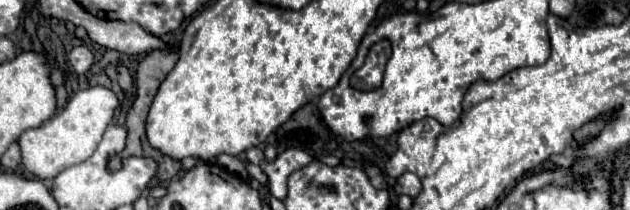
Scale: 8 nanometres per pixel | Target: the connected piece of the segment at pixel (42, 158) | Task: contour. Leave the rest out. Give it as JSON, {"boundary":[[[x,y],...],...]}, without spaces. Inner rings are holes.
{"boundary":[[[101,85],[77,91],[61,113],[53,115],[41,127],[29,129],[19,137],[17,143],[21,145],[21,161],[25,169],[43,181],[57,177],[57,173],[61,173],[69,165],[77,165],[89,159],[97,149],[107,125],[111,123],[117,105],[119,101],[115,93]]]}

